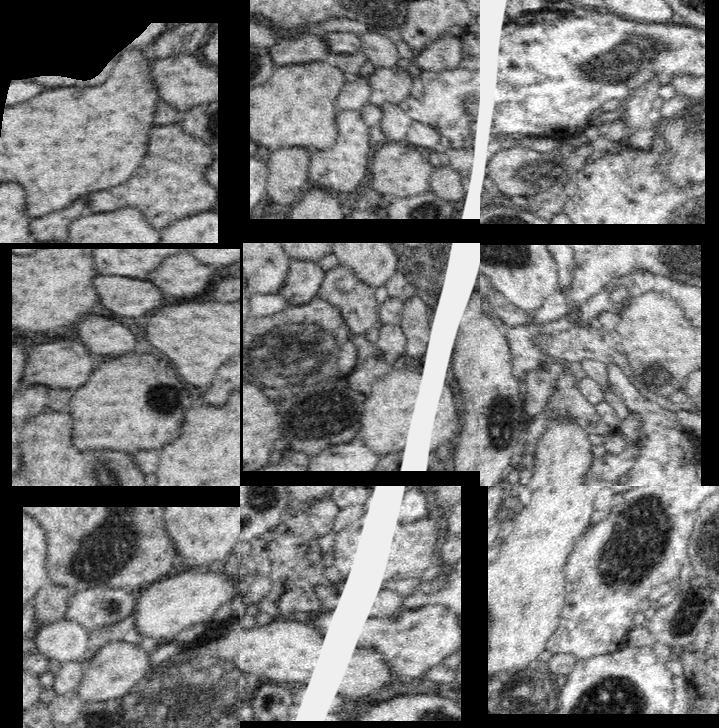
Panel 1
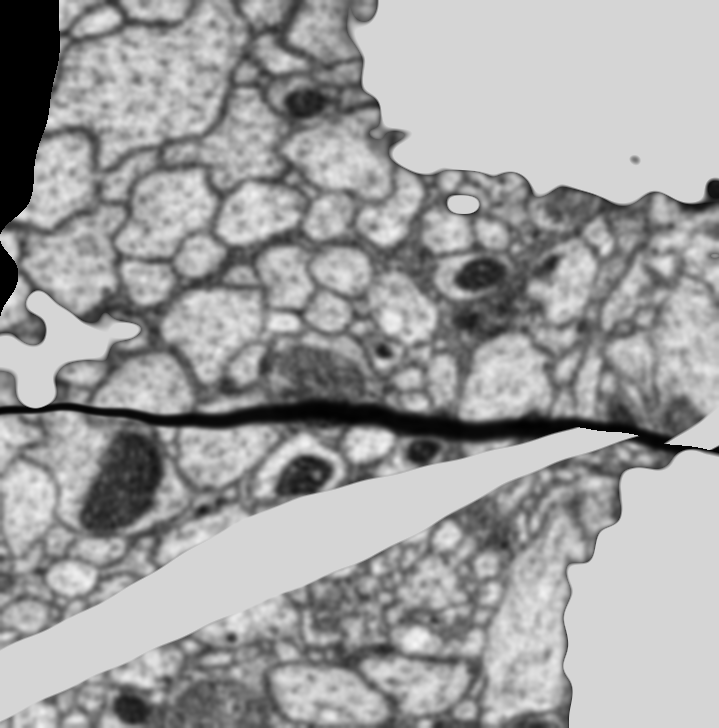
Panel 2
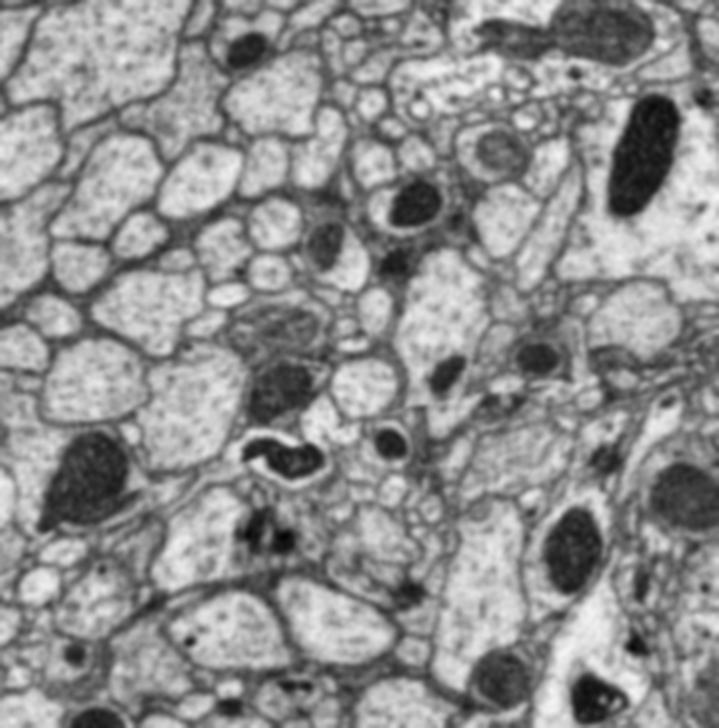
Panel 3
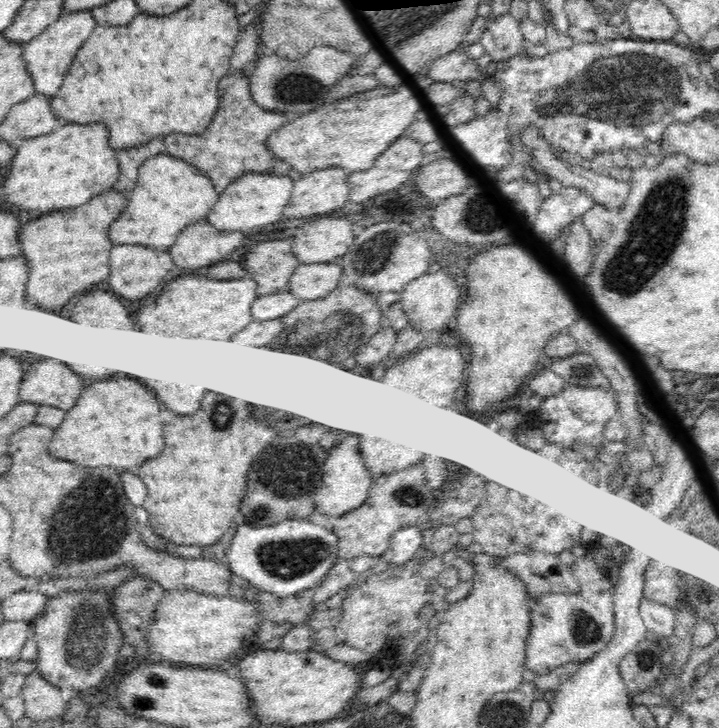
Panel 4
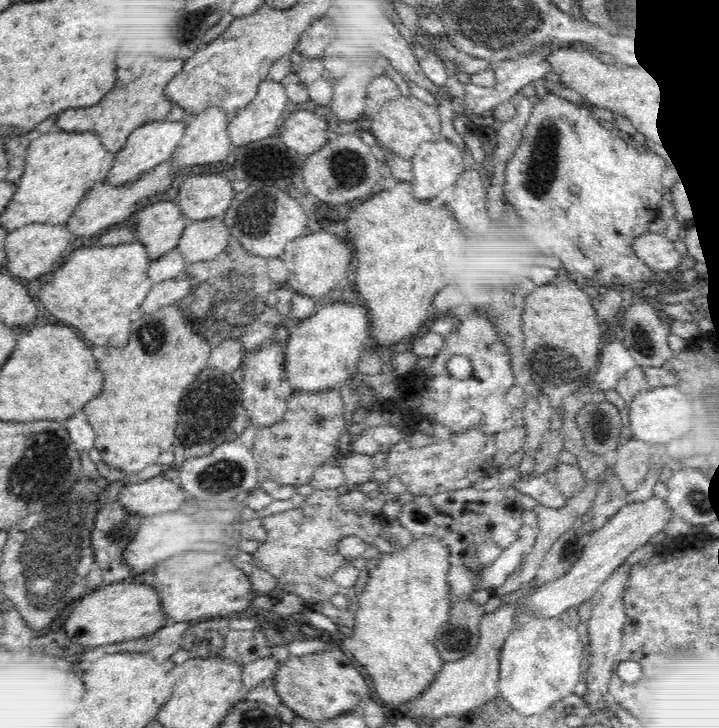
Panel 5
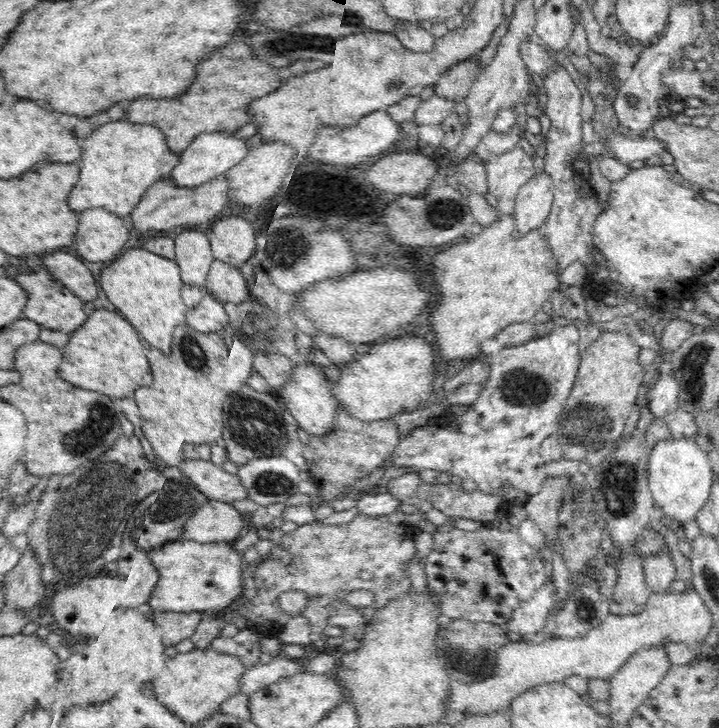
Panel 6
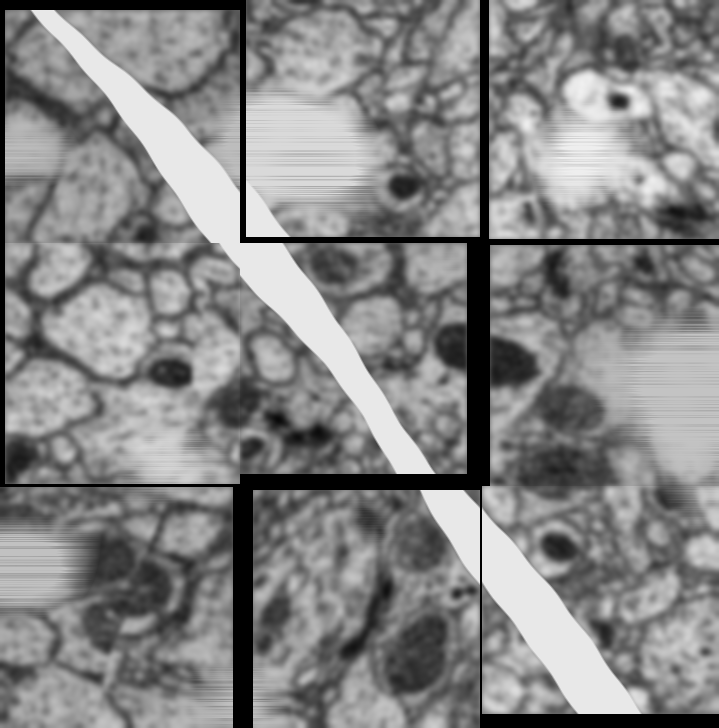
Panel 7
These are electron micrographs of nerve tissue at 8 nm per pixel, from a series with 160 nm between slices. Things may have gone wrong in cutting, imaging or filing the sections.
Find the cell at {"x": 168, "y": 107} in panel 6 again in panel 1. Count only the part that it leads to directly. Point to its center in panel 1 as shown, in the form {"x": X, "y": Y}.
{"x": 172, "y": 183}

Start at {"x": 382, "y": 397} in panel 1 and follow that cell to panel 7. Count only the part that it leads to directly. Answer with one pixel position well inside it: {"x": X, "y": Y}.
{"x": 373, "y": 326}

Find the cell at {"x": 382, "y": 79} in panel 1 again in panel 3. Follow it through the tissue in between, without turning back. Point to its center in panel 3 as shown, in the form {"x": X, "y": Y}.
{"x": 374, "y": 72}

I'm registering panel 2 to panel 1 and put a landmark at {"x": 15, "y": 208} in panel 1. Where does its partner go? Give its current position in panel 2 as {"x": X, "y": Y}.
{"x": 71, "y": 170}

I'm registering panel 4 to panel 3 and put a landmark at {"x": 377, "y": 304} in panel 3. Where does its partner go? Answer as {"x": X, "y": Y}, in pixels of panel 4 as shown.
{"x": 429, "y": 301}

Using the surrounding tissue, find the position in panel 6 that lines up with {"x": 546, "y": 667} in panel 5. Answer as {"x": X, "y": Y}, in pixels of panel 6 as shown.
{"x": 554, "y": 727}

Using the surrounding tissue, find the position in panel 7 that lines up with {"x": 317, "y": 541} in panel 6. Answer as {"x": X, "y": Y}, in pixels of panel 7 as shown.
{"x": 304, "y": 553}

